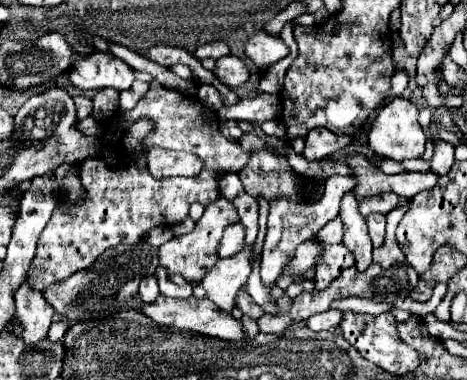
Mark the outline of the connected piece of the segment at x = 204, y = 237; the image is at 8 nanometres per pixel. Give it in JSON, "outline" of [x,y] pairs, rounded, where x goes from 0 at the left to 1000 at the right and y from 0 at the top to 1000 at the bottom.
{"outline":[[[471,518],[463,534],[454,534],[454,545],[441,545],[437,566],[428,571],[428,582],[420,587],[415,608],[390,624],[373,624],[360,639],[338,650],[338,682],[343,697],[355,703],[360,718],[385,718],[403,745],[428,745],[437,734],[437,724],[458,703],[458,692],[467,687],[463,676],[463,650],[475,629],[475,613],[488,592],[514,582],[514,571],[505,566],[505,545],[497,545],[497,534],[480,518]]]}

